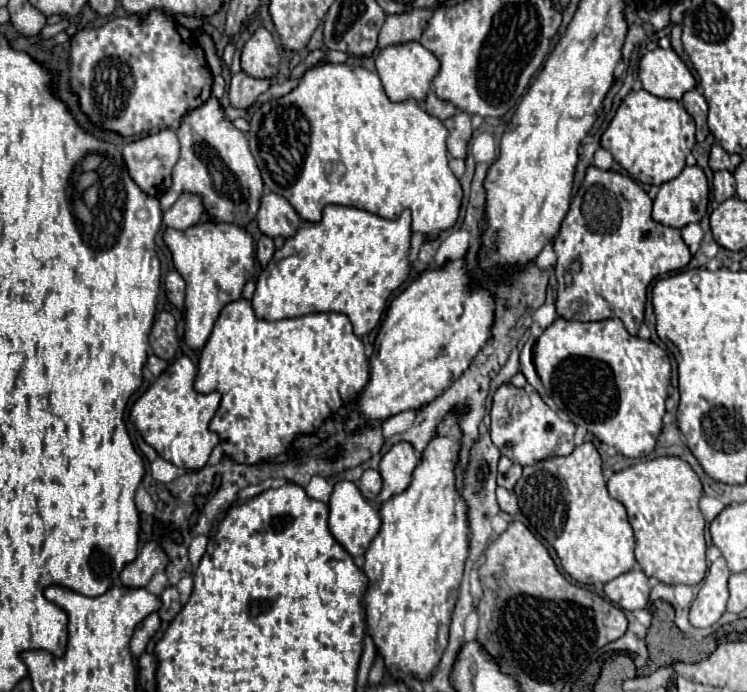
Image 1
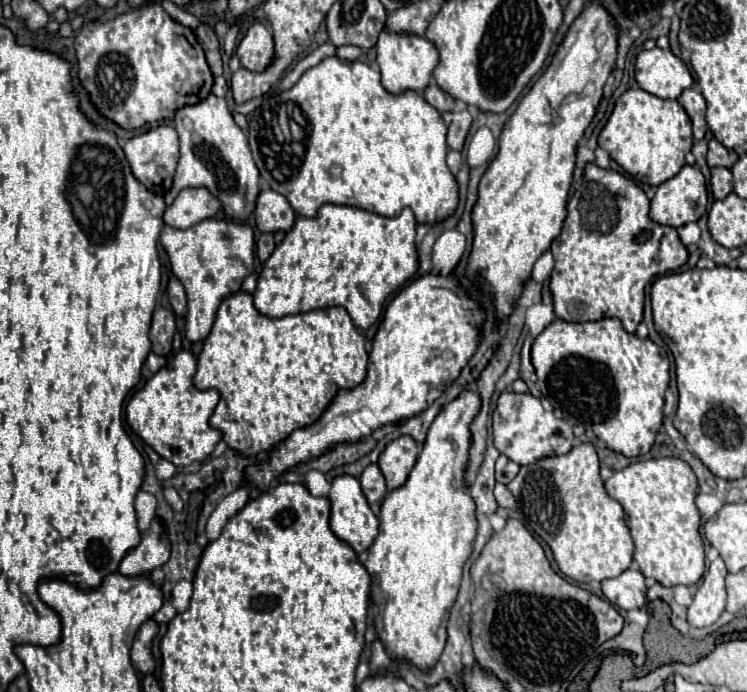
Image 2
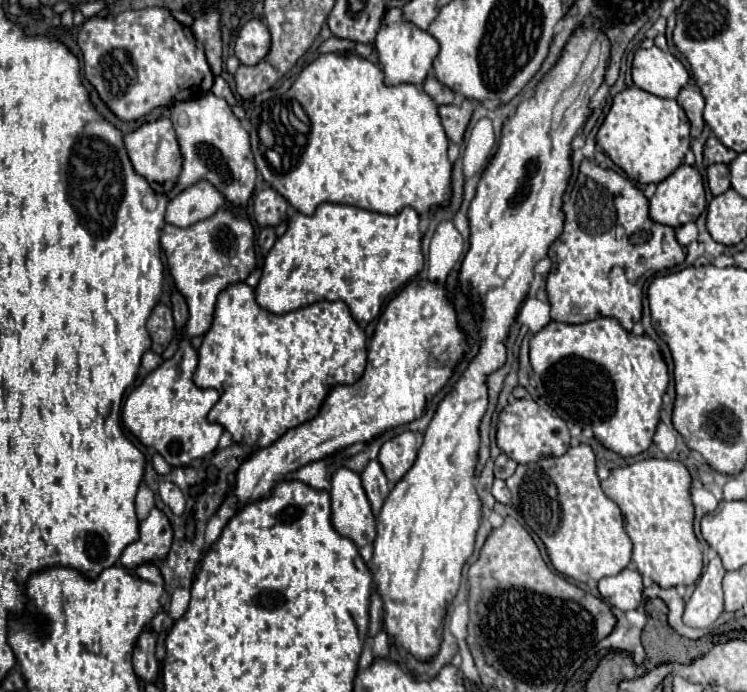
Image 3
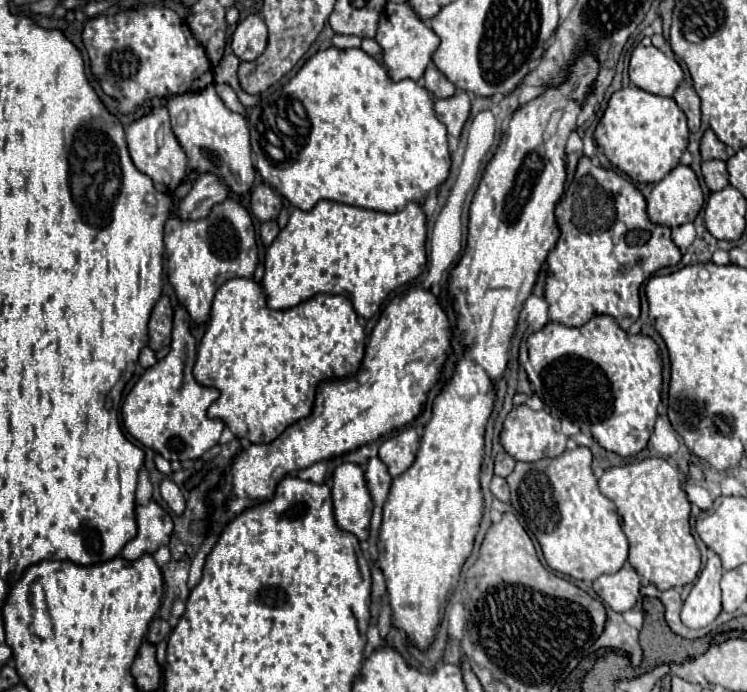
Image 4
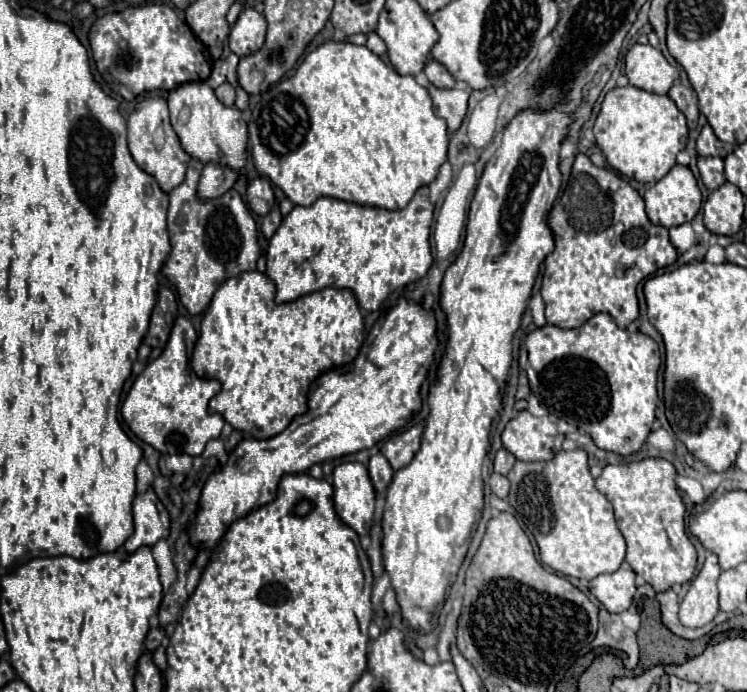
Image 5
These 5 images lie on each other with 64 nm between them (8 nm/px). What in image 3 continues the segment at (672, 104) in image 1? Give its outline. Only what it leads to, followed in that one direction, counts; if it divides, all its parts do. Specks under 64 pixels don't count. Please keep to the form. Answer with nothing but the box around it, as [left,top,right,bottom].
[596,88,690,184]

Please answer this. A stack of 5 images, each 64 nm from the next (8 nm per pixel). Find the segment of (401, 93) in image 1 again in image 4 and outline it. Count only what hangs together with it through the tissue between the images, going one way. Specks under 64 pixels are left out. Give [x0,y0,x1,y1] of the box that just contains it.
[376,2,440,80]

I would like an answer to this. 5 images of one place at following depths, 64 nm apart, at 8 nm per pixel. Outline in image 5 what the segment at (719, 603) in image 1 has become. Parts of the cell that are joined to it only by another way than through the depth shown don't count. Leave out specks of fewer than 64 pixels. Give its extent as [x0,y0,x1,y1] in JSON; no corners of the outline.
[680,552,722,628]

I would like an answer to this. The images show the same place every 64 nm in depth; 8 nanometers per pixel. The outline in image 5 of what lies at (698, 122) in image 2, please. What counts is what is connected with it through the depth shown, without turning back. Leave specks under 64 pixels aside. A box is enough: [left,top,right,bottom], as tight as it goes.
[668,84,698,130]

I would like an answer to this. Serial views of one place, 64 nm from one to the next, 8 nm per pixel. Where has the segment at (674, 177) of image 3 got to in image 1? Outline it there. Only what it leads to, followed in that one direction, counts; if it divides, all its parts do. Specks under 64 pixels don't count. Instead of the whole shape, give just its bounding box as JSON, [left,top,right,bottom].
[652,166,708,228]

